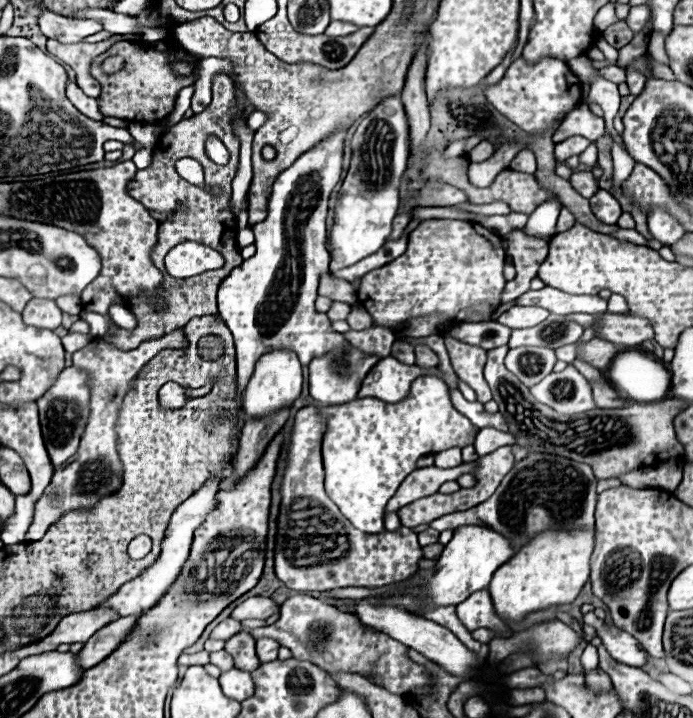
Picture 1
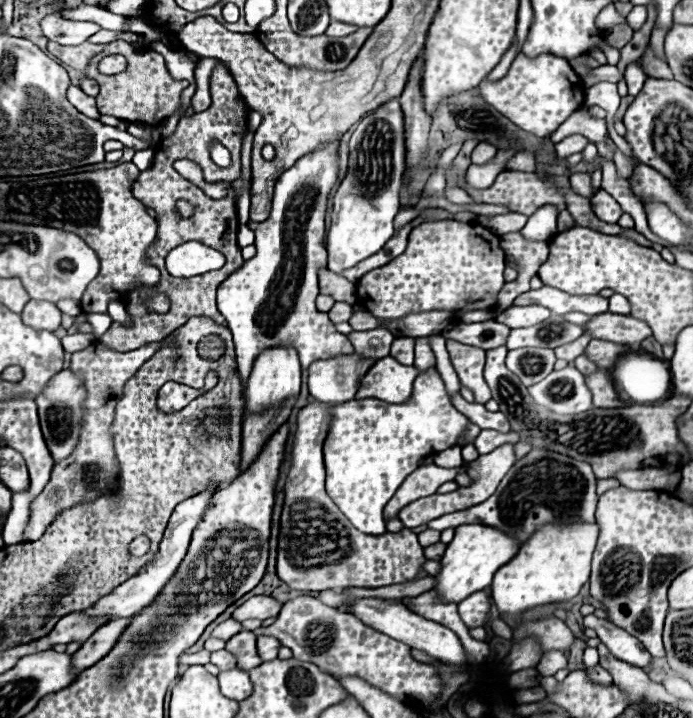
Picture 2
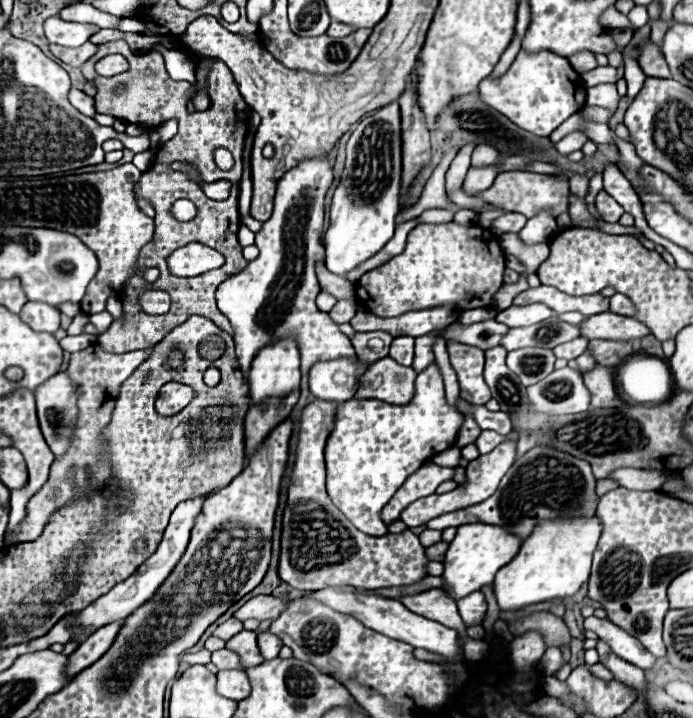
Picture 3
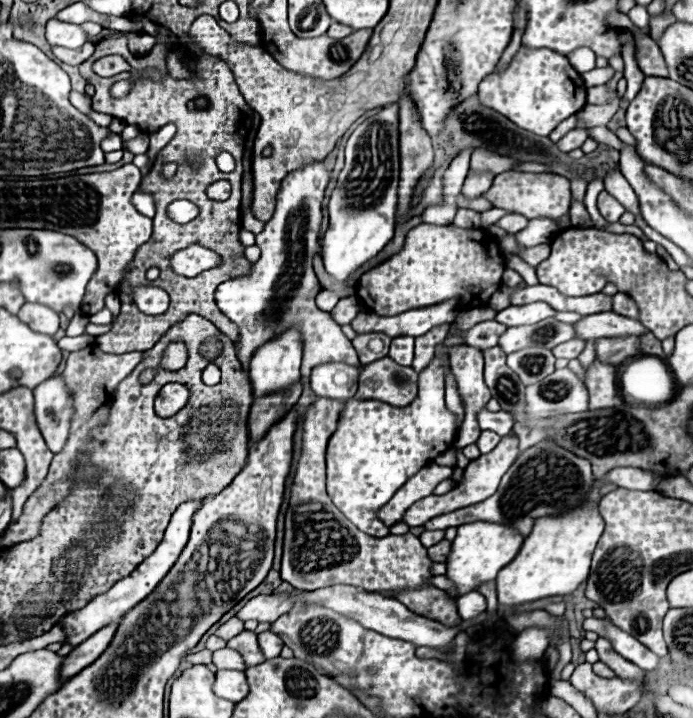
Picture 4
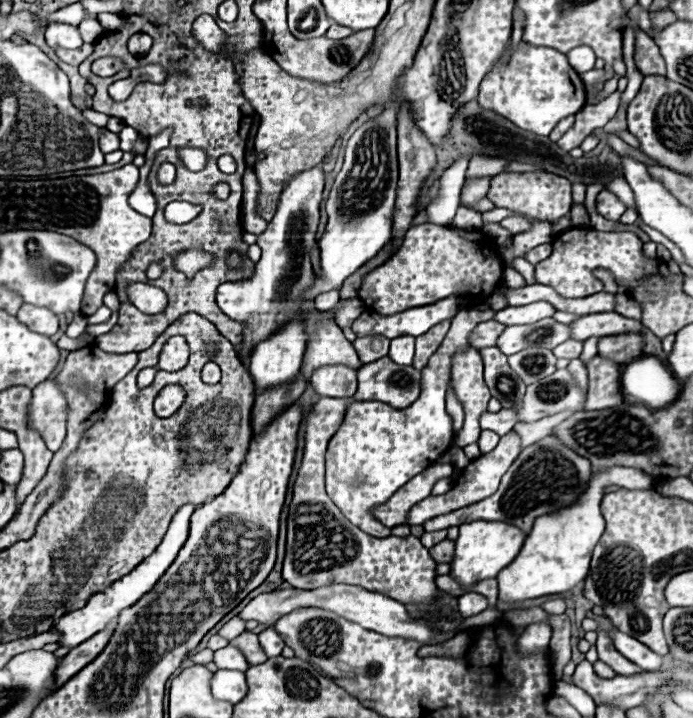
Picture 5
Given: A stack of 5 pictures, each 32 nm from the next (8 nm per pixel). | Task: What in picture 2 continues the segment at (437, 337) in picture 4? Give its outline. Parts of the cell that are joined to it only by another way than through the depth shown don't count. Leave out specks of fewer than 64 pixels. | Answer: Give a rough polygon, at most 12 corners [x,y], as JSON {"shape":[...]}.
{"shape":[[428,338],[416,340],[418,370],[428,370],[436,364]]}

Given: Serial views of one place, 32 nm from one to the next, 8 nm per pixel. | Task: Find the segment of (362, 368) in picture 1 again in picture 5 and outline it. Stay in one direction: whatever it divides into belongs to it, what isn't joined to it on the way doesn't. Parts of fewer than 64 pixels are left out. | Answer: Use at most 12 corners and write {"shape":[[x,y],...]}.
{"shape":[[314,370],[310,384],[326,398],[352,398],[358,370]]}

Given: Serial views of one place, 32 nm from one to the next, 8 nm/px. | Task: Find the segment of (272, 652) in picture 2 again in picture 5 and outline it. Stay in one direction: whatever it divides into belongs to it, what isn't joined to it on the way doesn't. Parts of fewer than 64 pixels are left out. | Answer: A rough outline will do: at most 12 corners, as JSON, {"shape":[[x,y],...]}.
{"shape":[[274,628],[258,634],[268,658],[280,656],[282,638]]}

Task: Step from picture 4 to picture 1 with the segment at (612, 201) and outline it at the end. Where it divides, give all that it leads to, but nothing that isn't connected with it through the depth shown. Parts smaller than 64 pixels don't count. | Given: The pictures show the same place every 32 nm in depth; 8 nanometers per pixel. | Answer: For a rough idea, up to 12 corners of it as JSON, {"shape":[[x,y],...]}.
{"shape":[[606,190],[590,198],[594,216],[604,224],[616,224],[622,208]]}

